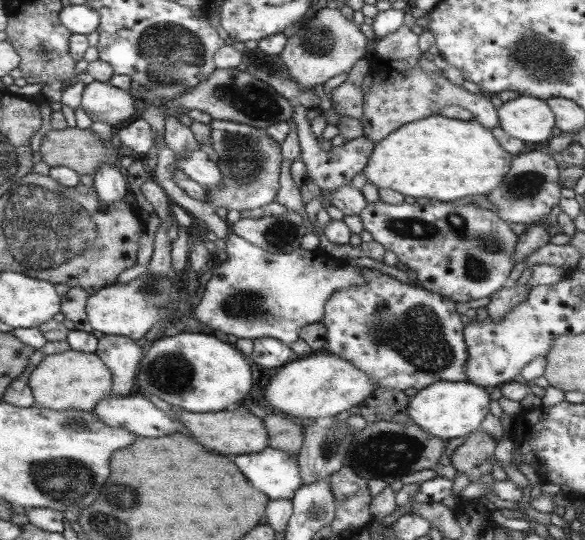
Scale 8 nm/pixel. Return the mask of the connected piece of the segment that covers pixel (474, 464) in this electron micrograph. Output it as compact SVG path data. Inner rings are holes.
M481 429L477 433L470 433L448 458L453 469L465 473L468 480L473 482L477 481L479 475L491 472L495 467L493 449L495 442Z

